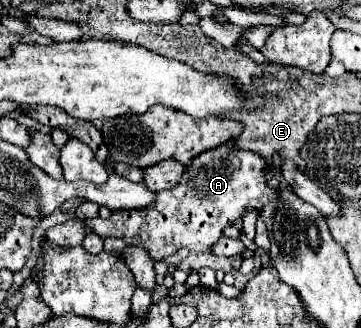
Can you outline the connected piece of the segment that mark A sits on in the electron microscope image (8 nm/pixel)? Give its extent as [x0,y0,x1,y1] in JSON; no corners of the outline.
[88,144,276,260]

